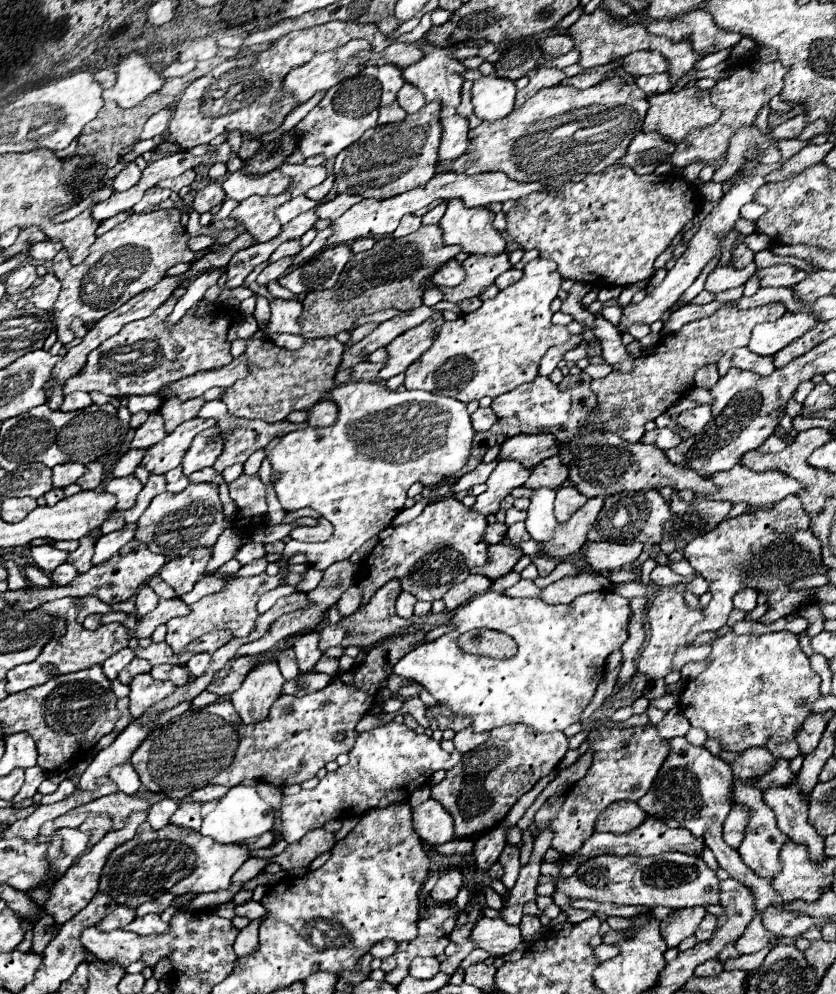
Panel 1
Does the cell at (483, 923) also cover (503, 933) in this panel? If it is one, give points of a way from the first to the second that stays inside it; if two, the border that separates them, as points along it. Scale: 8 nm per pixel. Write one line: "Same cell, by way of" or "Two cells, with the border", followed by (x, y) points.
Same cell, by way of (494, 928)

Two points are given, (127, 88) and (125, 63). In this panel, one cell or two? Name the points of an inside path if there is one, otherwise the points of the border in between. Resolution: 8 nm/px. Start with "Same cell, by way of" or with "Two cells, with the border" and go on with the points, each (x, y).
Same cell, by way of (127, 76)

